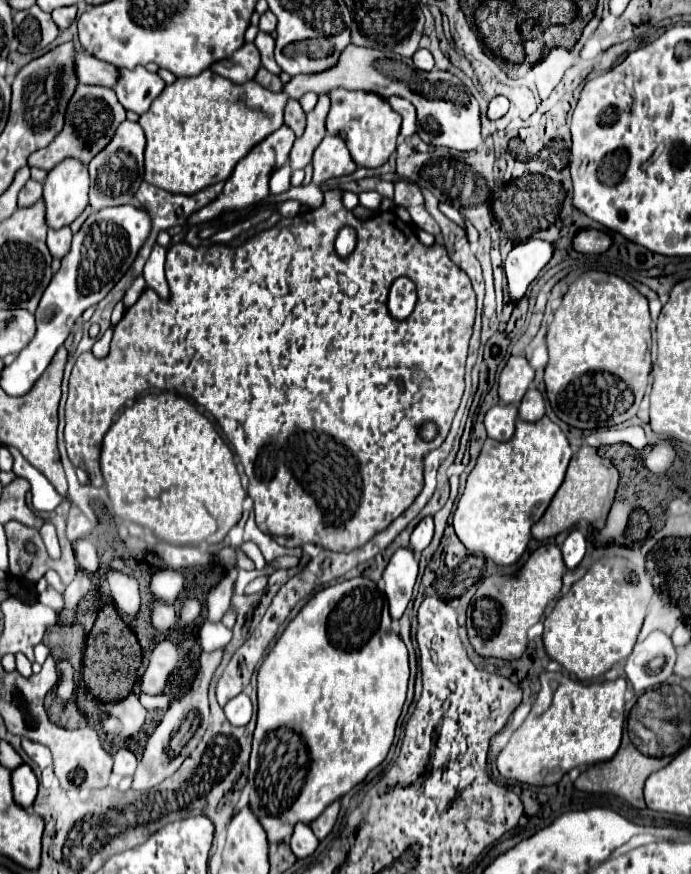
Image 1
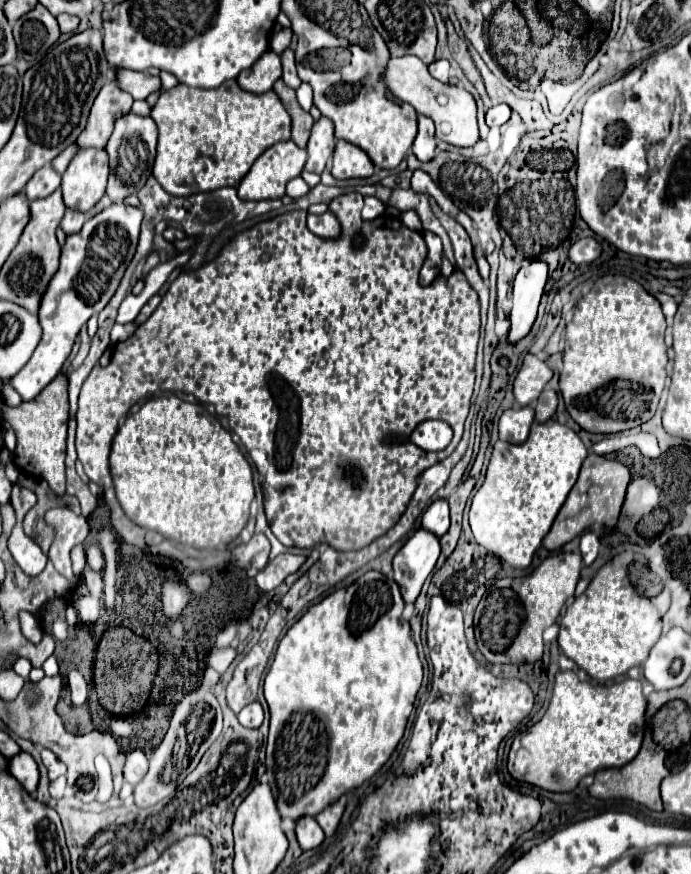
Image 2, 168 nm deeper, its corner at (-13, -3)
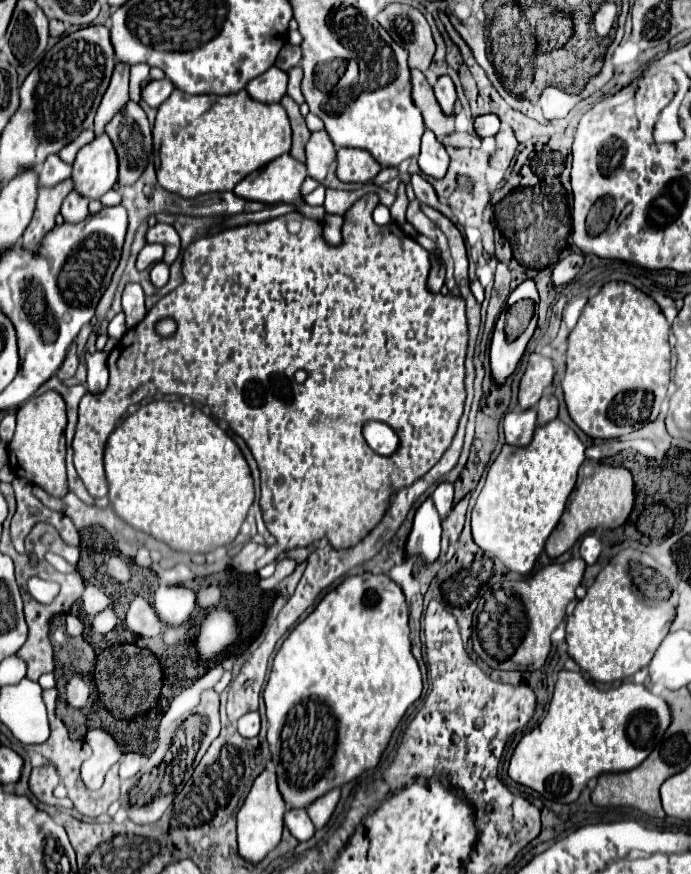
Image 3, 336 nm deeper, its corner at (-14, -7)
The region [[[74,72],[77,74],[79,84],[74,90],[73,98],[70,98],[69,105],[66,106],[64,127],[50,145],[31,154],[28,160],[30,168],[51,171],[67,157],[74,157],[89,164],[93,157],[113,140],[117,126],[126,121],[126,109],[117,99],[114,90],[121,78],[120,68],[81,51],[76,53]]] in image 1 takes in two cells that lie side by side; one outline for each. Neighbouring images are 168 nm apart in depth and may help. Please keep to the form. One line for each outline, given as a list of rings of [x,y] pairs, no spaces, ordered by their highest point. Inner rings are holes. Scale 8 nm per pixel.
[[[84,51],[76,53],[74,72],[79,84],[115,88],[121,78],[120,68],[101,61]]]
[[[78,84],[73,98],[70,98],[69,105],[66,106],[63,129],[50,145],[31,154],[28,167],[51,171],[67,157],[74,157],[78,161],[89,164],[93,157],[96,157],[97,153],[113,140],[117,126],[123,121],[126,121],[126,109],[117,99],[114,88]]]

